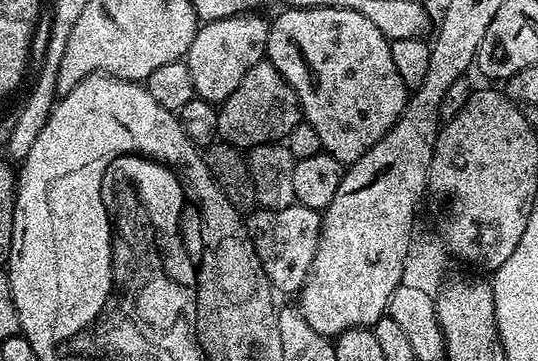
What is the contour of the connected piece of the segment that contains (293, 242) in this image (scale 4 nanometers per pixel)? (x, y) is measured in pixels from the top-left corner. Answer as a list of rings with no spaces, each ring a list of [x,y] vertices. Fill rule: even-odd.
[[[297,204],[279,210],[258,208],[245,219],[245,224],[271,287],[278,292],[283,290],[290,296],[297,295],[316,256],[322,231],[322,214]]]

